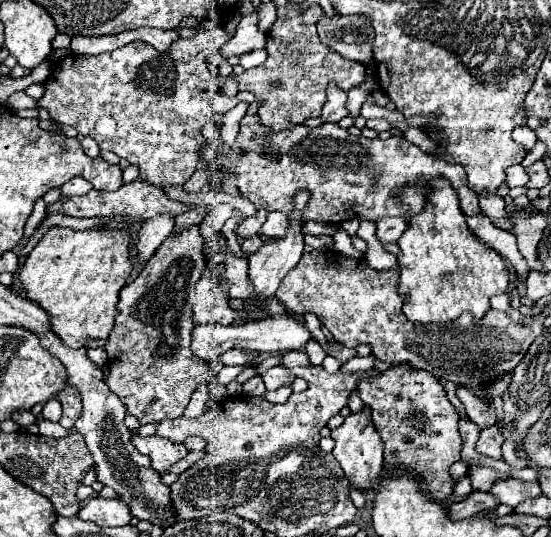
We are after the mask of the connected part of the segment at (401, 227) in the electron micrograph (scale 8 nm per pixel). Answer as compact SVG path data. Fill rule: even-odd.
M383 218L377 220L377 240L379 242L397 242L407 228L407 218Z

